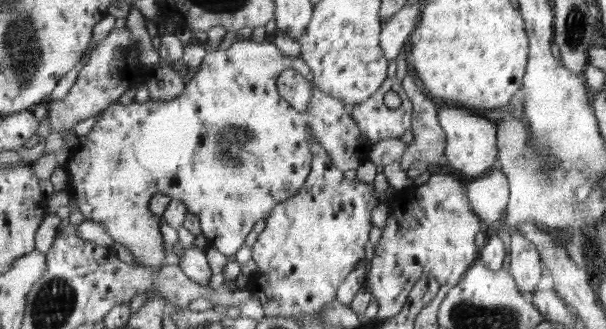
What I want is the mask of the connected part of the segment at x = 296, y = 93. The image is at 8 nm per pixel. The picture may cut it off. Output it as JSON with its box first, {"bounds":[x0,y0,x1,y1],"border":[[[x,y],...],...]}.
{"bounds":[277,68,314,111],"border":[[[292,68],[284,70],[277,81],[282,98],[286,99],[298,111],[307,111],[314,93],[314,83],[310,83]]]}

